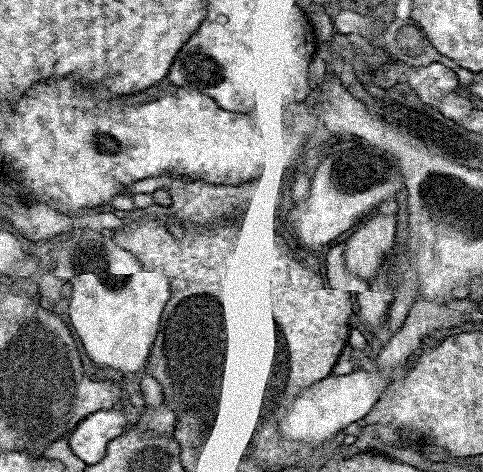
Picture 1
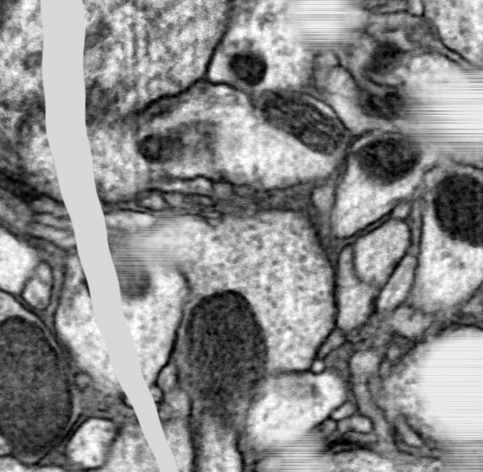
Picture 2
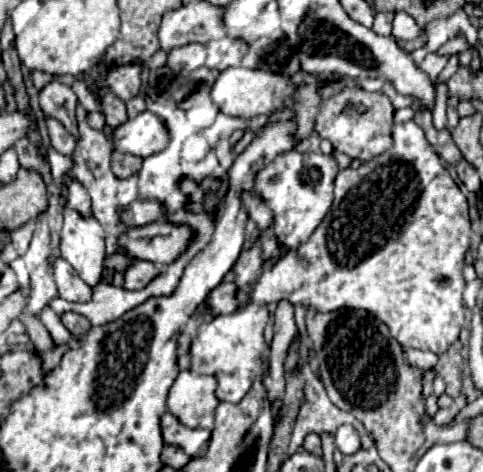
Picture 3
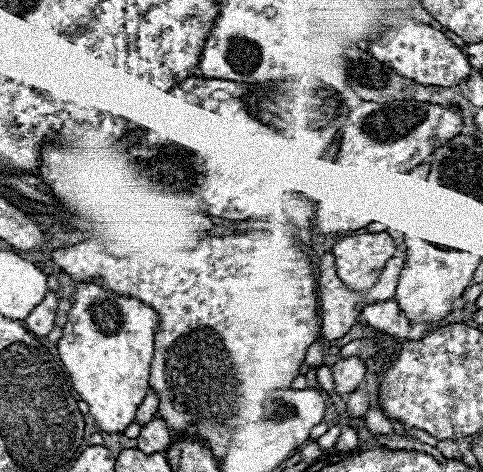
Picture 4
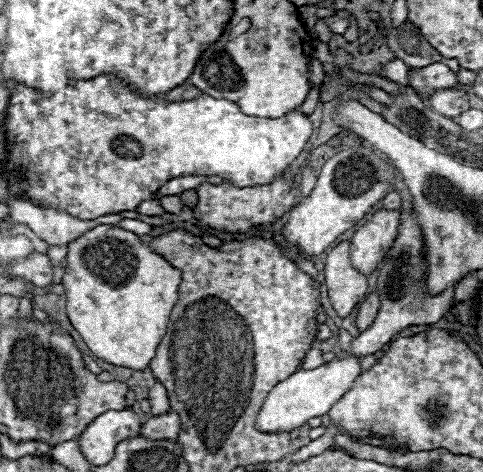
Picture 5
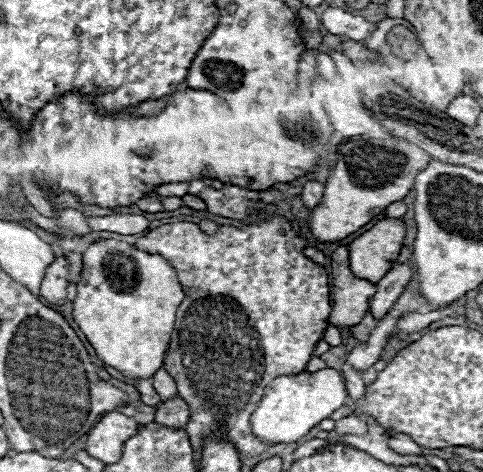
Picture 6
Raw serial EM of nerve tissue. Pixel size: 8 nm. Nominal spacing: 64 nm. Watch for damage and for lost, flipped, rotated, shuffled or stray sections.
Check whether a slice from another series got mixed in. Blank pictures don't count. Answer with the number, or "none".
3

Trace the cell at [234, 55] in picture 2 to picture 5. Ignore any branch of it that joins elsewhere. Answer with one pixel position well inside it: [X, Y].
[265, 70]

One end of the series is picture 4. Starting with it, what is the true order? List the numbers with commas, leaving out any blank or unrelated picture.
4, 2, 6, 1, 5

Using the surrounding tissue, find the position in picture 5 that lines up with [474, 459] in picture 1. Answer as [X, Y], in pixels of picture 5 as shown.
[434, 453]

